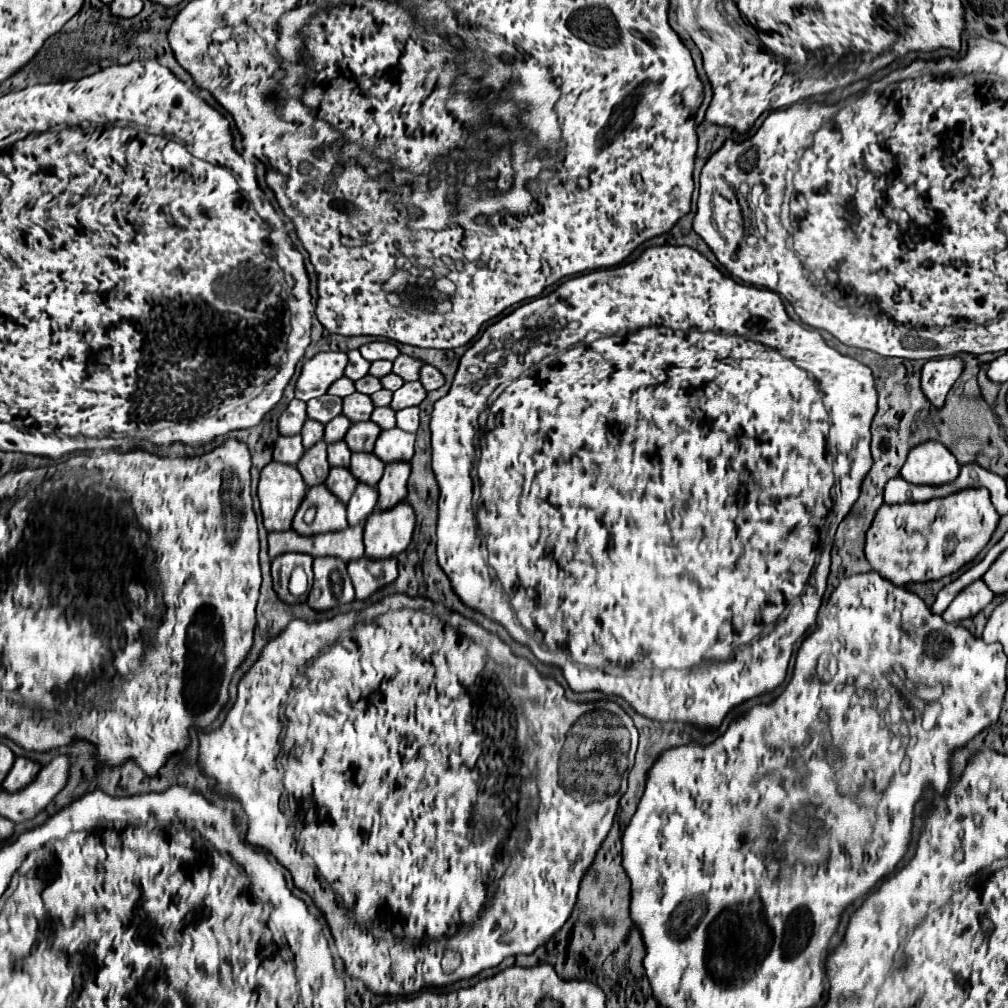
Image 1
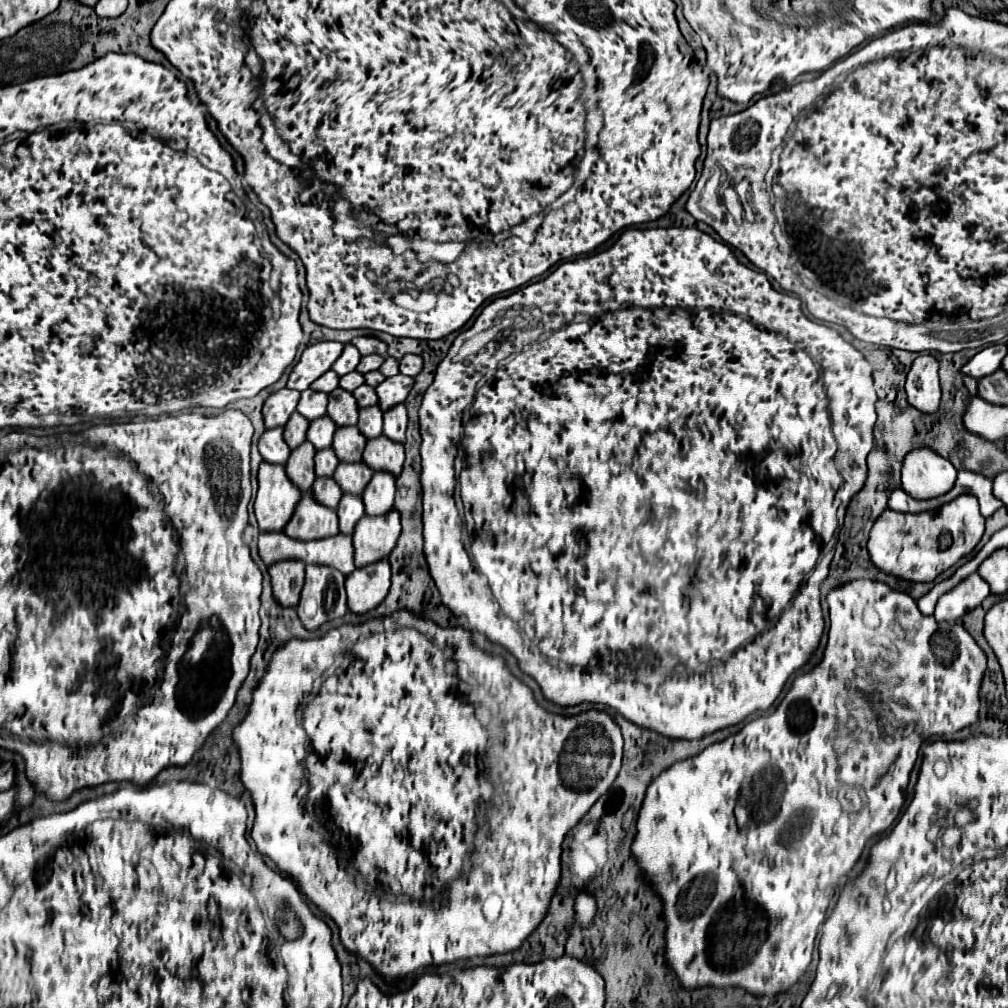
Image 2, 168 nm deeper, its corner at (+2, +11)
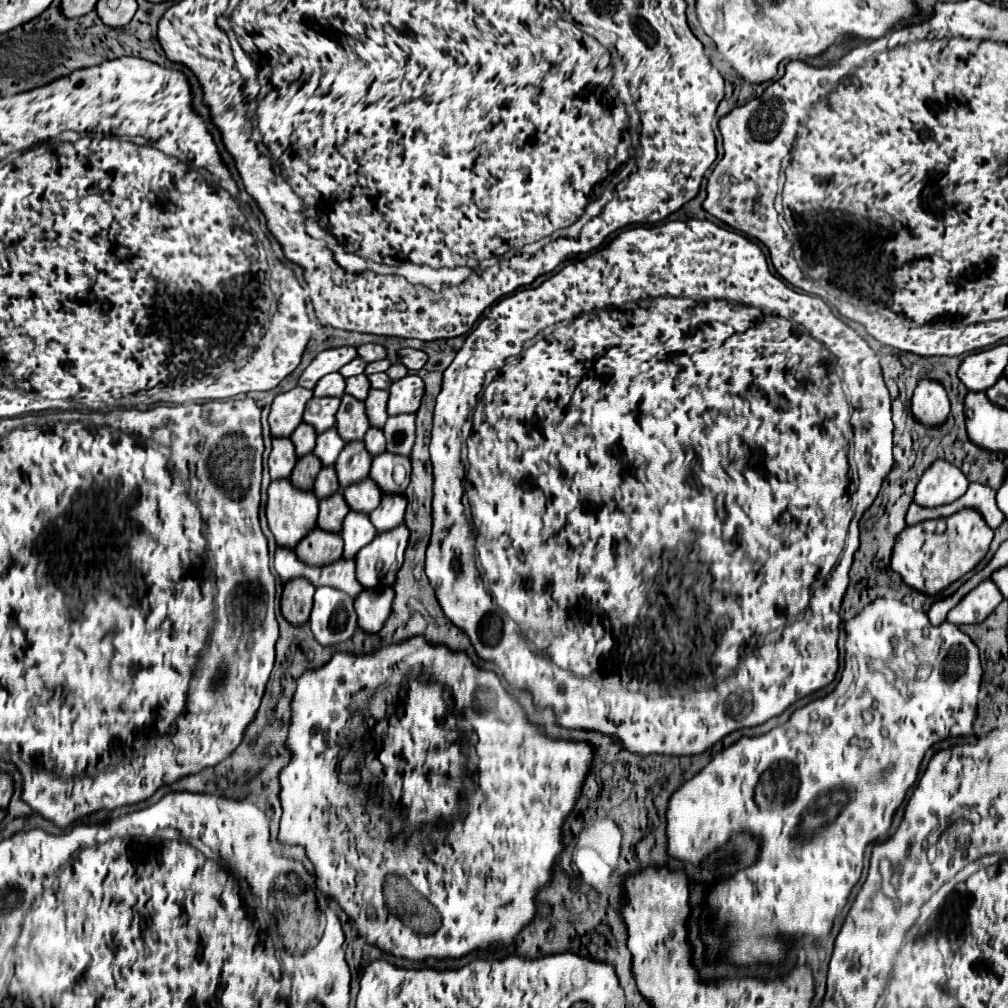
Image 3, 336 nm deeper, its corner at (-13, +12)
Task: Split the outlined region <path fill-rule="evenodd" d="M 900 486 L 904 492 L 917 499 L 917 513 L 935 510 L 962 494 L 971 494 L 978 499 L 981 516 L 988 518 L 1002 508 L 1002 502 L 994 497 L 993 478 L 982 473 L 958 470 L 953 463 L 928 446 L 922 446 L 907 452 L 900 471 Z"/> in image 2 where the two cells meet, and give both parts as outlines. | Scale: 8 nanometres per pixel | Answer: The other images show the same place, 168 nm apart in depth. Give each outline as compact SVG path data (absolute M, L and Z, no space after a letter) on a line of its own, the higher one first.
M928 446L907 452L900 471L900 486L916 499L926 500L948 493L957 480L953 463Z
M961 469L958 470L957 480L948 493L942 493L932 499L917 499L917 513L935 510L940 505L944 505L945 502L952 501L962 494L971 494L977 497L981 516L985 518L994 515L999 508L1004 506L997 497L994 497L993 478L984 476L982 473Z

